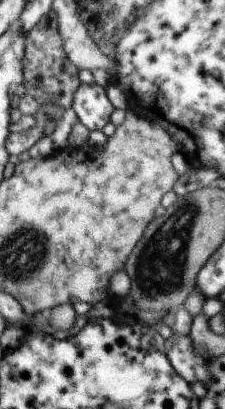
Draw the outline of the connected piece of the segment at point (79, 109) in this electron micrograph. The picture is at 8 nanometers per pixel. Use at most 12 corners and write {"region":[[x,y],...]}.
{"region":[[79,83],[72,109],[90,131],[115,108],[105,86]]}

